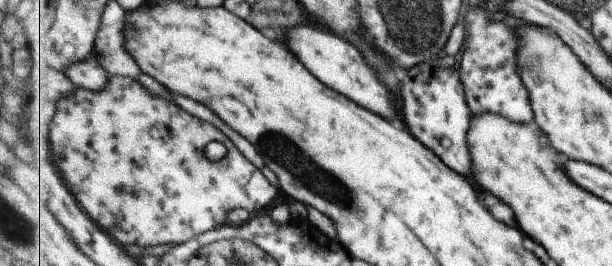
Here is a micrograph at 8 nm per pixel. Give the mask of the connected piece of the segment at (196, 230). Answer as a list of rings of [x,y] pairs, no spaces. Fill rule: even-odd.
[[[113,76],[110,77],[112,81],[109,86],[101,92],[93,92],[87,89],[77,88],[76,91],[66,99],[59,100],[51,108],[43,112],[44,121],[32,121],[31,124],[39,127],[41,130],[46,130],[47,125],[51,127],[49,129],[51,143],[53,143],[53,153],[55,153],[55,163],[61,167],[67,183],[69,183],[69,190],[72,194],[77,195],[77,200],[80,202],[82,208],[86,213],[94,219],[104,231],[107,231],[115,240],[121,245],[140,245],[140,246],[156,246],[162,247],[167,244],[179,244],[186,243],[191,239],[200,237],[206,232],[212,231],[217,227],[222,227],[228,224],[227,217],[229,217],[229,211],[231,209],[244,208],[251,214],[259,213],[259,211],[269,210],[274,205],[279,203],[283,197],[281,189],[271,185],[269,179],[261,173],[261,169],[257,168],[255,164],[249,161],[248,157],[243,155],[241,151],[236,147],[236,144],[223,133],[219,131],[217,127],[213,127],[211,123],[207,121],[201,121],[197,117],[193,117],[191,113],[183,111],[181,107],[173,101],[167,101],[159,95],[153,94],[143,83],[126,76]],[[212,141],[220,142],[228,149],[226,156],[220,161],[211,163],[207,157],[205,157],[205,147]]]

